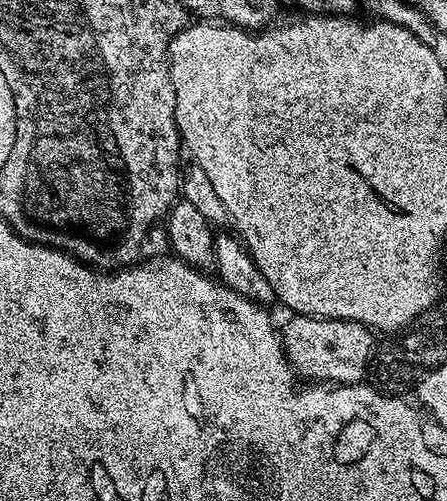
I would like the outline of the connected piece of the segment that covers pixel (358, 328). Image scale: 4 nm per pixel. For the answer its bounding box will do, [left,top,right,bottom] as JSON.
[280,314,376,385]

